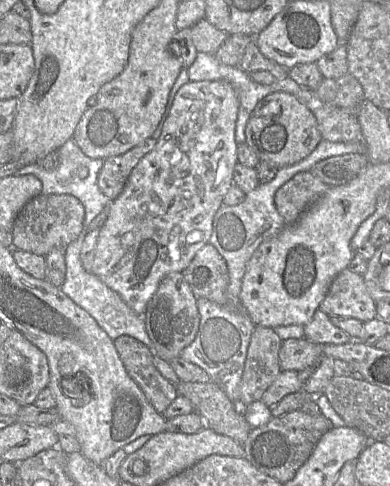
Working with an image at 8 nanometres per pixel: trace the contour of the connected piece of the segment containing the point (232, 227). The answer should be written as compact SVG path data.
M322 139L316 148L303 160L283 168L278 168L275 177L267 182L260 183L254 190L247 193L243 202L235 206L222 205L213 220L213 230L209 242L224 258L229 274L229 294L240 297L242 279L246 265L258 246L275 235L287 225L284 218L278 213L274 195L279 187L290 180L295 174L309 171L317 162L332 156L349 153L365 153L366 146L363 141L331 142Z

